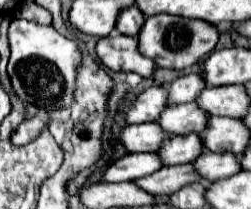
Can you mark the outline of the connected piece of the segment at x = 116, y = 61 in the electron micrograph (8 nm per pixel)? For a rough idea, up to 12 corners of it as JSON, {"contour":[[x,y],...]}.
{"contour":[[137,37],[97,41],[97,57],[111,71],[151,77],[153,61],[137,51]]}

